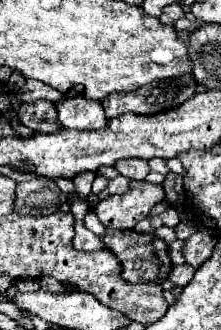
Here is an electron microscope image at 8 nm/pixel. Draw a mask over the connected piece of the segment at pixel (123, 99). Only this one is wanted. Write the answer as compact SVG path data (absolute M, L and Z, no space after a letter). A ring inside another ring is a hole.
M192 76L178 80L156 80L146 84L130 94L108 94L102 100L102 108L106 118L116 118L122 114L160 114L172 110L186 102L198 84Z

